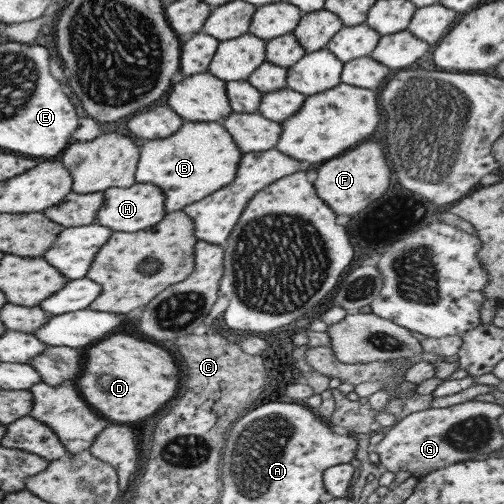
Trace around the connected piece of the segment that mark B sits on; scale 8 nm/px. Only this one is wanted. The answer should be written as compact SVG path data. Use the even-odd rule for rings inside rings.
M218 121L183 122L175 134L161 140L149 140L141 146L135 182L159 186L165 194L167 212L181 210L189 202L197 202L233 180L241 152L219 124Z

